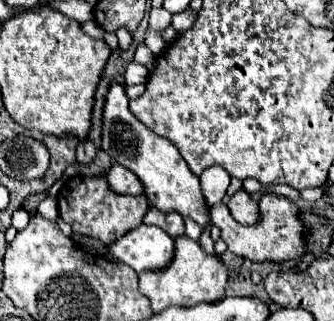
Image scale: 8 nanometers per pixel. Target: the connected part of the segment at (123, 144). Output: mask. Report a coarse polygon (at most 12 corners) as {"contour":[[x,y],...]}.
{"contour":[[113,83],[103,151],[153,207],[211,223],[199,177]]}

